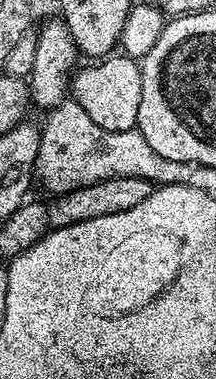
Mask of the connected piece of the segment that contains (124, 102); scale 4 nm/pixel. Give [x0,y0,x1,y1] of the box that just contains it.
[71,55,143,133]

